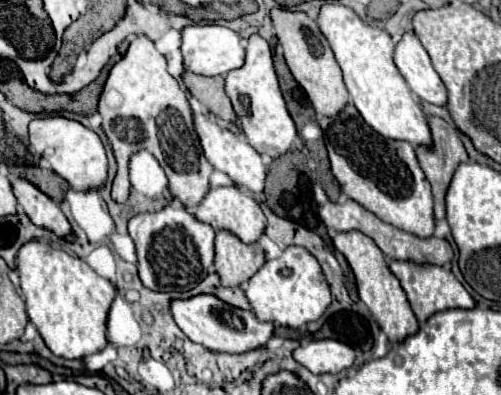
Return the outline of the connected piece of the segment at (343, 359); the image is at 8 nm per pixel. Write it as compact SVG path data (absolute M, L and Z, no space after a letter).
M310 340L294 350L294 360L312 374L338 374L354 364L354 350L338 340Z

